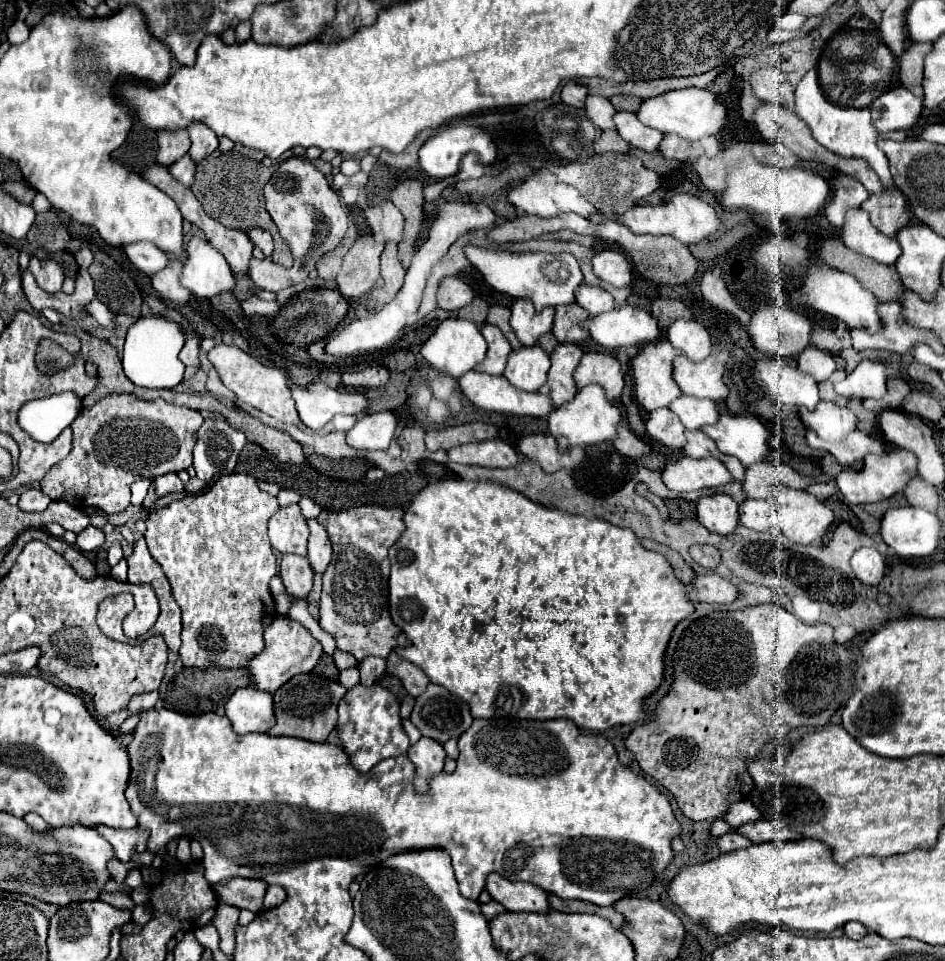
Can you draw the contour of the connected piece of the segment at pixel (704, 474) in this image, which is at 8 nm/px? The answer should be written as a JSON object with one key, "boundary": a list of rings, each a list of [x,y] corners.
{"boundary":[[[691,457],[669,461],[663,471],[663,479],[667,487],[675,491],[701,491],[707,487],[725,487],[733,481],[727,467],[721,461]]]}

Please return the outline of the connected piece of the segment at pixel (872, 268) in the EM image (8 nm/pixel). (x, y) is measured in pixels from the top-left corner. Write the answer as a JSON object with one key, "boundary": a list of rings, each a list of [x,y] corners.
{"boundary":[[[829,239],[821,245],[821,259],[827,265],[857,277],[857,281],[867,287],[881,303],[899,303],[903,299],[905,285],[901,283],[895,267],[879,265],[873,259],[847,249],[839,239]]]}

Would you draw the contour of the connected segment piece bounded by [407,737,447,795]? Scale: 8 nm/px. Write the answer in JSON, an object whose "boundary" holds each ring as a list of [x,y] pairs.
{"boundary":[[[421,737],[415,745],[409,747],[407,753],[409,761],[415,765],[415,791],[421,795],[427,795],[427,787],[433,775],[443,771],[445,761],[445,749],[441,743],[435,743],[433,739]]]}

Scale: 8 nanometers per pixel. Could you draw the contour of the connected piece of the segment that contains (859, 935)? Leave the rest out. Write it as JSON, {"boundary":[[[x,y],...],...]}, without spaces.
{"boundary":[[[845,923],[843,931],[849,939],[863,939],[863,935],[867,935],[867,927],[863,927],[859,923]]]}

